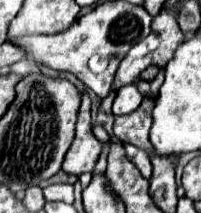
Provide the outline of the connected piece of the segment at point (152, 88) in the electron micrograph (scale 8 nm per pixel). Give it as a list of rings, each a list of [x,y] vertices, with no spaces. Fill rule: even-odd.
[[[160,69],[156,78],[148,82],[146,85],[143,84],[143,80],[137,80],[136,86],[139,92],[145,97],[153,97],[156,98],[158,95],[159,88],[161,87],[164,81],[164,69]]]

